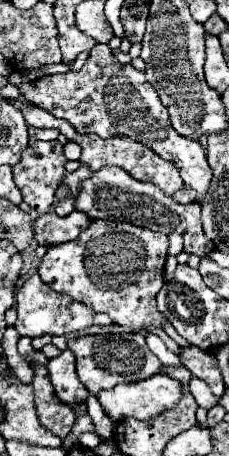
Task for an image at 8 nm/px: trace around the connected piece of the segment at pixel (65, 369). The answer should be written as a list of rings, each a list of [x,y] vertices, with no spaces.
[[[63,350],[57,358],[49,360],[49,378],[55,386],[55,394],[65,404],[85,402],[87,390],[83,388],[81,380],[75,372],[75,354],[71,350]]]

